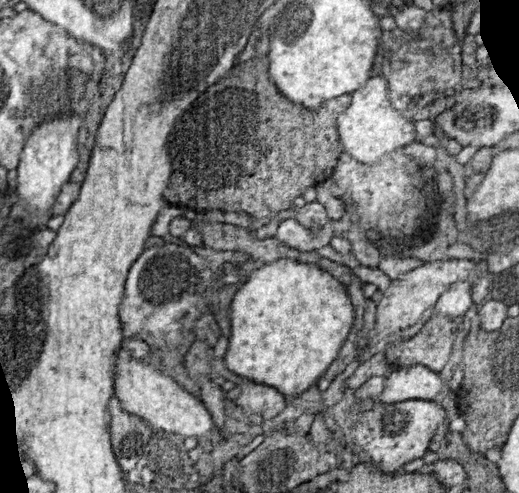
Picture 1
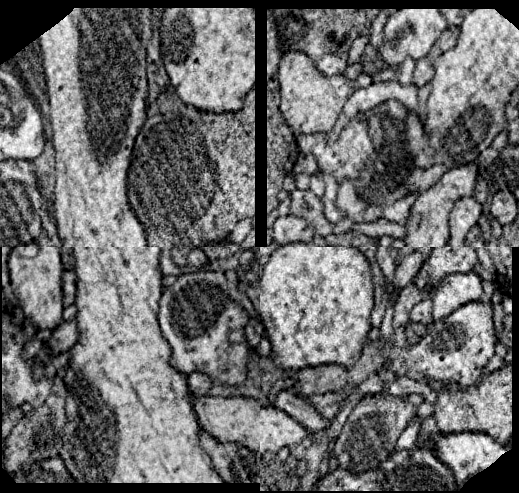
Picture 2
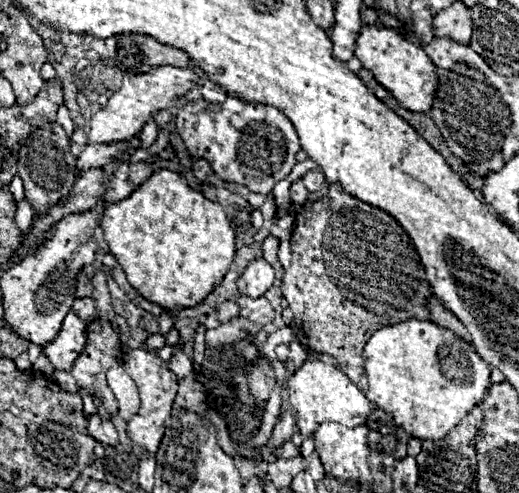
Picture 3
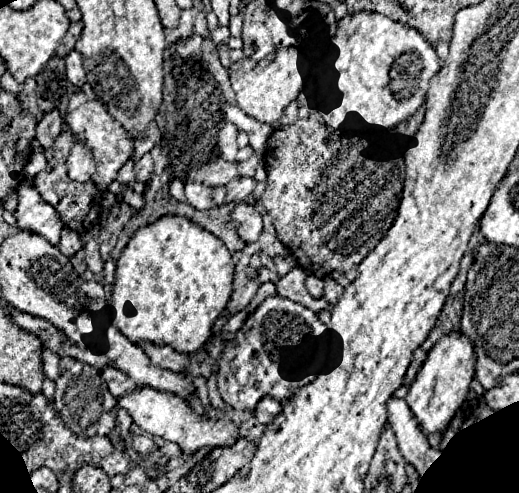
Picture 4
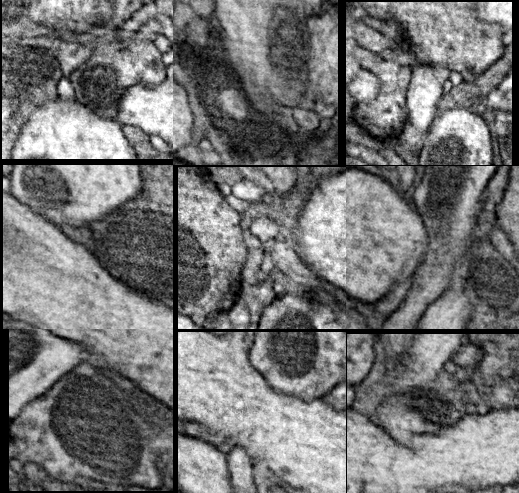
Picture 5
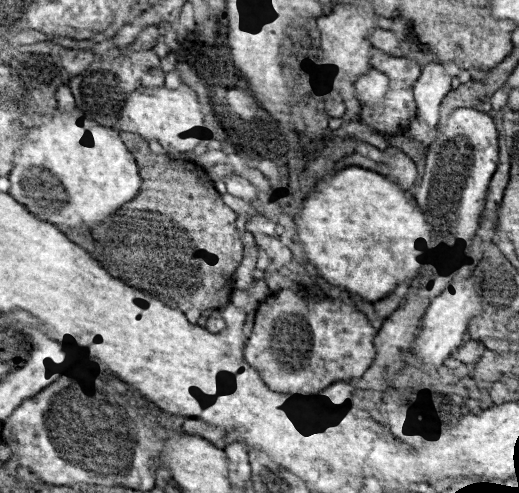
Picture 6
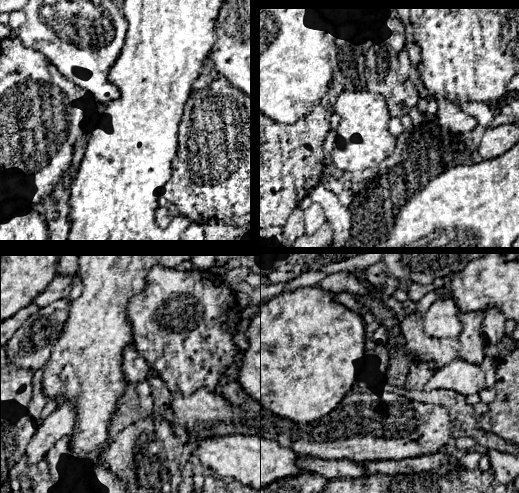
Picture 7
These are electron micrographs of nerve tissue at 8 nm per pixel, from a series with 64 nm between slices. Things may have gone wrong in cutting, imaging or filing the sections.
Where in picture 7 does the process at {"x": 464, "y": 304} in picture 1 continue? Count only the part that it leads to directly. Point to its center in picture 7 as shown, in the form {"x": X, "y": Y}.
{"x": 442, "y": 320}

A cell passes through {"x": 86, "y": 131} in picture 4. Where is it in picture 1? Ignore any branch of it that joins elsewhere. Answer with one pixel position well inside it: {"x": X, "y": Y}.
{"x": 417, "y": 290}

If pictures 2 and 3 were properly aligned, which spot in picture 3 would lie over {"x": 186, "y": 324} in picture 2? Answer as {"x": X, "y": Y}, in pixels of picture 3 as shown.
{"x": 262, "y": 131}

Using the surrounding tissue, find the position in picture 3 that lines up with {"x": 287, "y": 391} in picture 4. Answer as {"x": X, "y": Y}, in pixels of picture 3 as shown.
{"x": 240, "y": 101}

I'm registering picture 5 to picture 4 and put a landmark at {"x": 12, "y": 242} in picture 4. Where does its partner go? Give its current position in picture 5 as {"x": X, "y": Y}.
{"x": 457, "y": 110}

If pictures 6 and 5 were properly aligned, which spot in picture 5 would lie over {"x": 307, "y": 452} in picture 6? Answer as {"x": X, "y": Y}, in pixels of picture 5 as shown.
{"x": 311, "y": 455}

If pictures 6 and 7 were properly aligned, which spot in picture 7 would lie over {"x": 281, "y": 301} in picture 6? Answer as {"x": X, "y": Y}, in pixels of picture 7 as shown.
{"x": 214, "y": 291}

